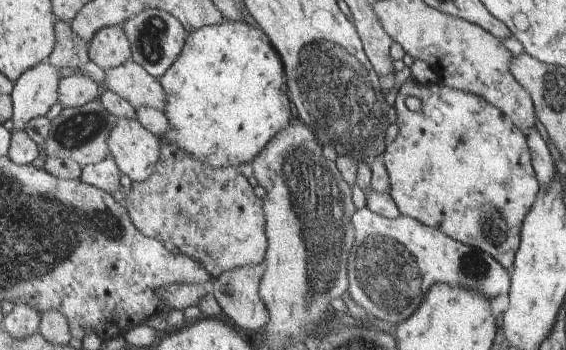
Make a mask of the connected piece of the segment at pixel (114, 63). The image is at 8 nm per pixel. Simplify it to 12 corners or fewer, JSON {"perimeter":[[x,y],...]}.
{"perimeter":[[124,26],[101,29],[91,41],[92,62],[109,70],[133,57]]}

